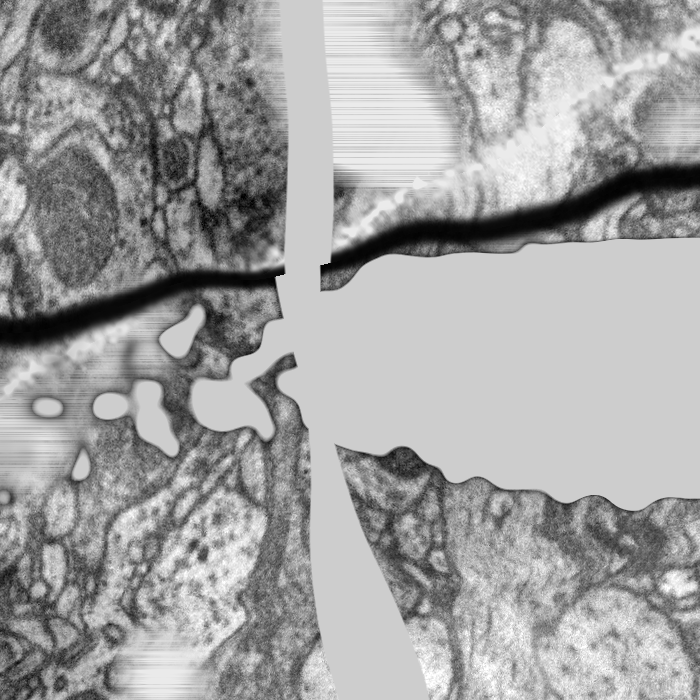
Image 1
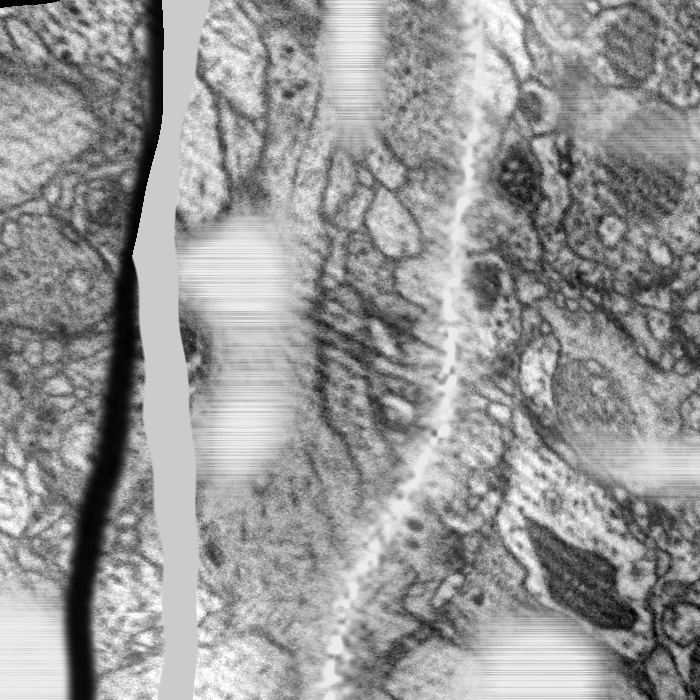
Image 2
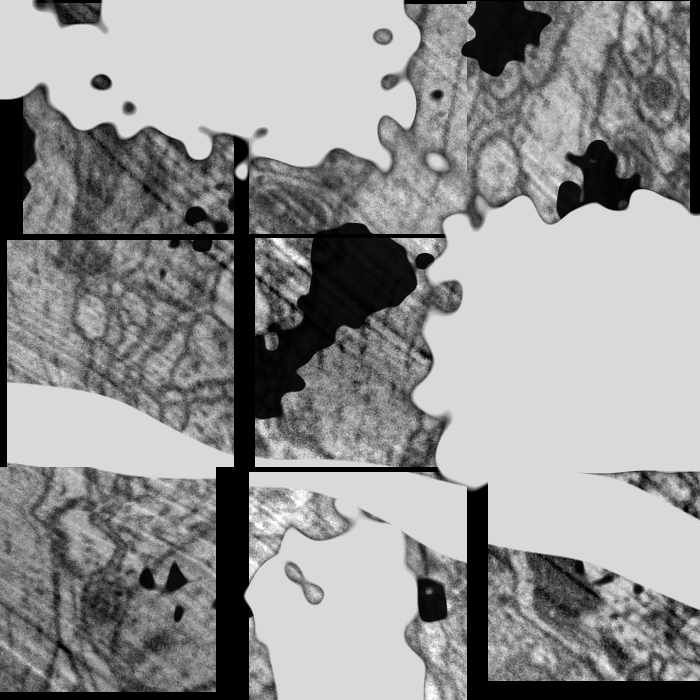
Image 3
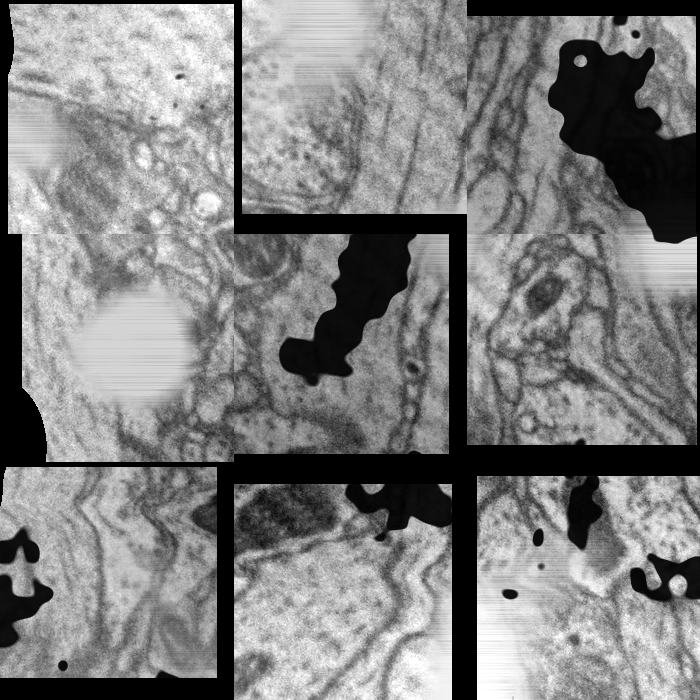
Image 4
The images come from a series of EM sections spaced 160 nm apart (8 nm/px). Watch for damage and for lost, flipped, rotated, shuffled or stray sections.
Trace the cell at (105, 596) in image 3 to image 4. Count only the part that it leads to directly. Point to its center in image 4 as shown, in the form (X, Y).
(174, 650)

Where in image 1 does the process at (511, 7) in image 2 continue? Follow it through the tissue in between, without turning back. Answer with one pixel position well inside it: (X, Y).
(189, 112)

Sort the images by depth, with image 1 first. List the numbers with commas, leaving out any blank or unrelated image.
1, 2, 3, 4

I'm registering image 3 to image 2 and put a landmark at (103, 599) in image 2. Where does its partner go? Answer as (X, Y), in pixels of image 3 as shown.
(173, 493)

